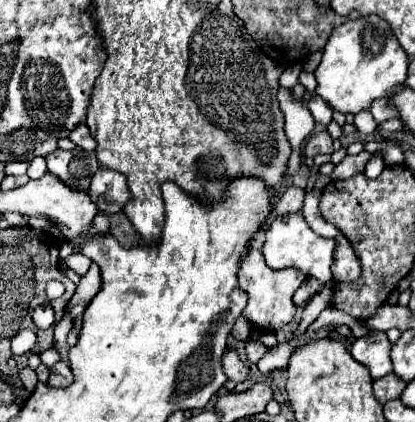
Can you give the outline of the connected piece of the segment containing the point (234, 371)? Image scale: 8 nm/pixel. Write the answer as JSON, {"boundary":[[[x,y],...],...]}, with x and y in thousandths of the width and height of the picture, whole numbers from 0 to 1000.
{"boundary":[[[545,829],[540,834],[540,844],[535,844],[535,877],[564,905],[588,905],[598,896],[598,877],[583,863],[583,853],[578,853],[569,829]]]}

